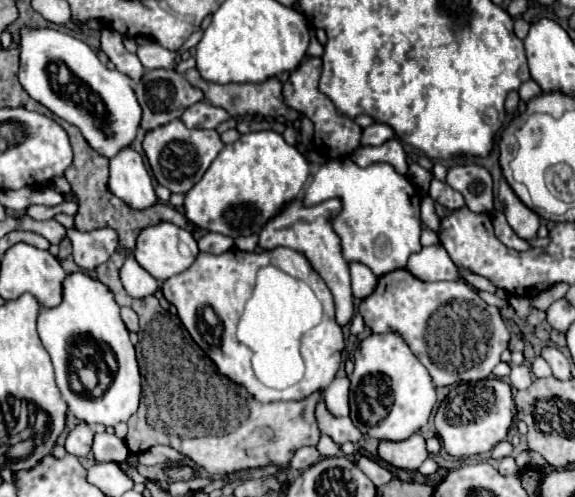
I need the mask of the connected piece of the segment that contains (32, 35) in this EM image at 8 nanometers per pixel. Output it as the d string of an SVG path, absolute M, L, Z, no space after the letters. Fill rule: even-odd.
M21 28L21 32L19 32L19 52L21 52L19 82L25 88L25 92L33 100L37 100L45 108L49 108L55 116L75 124L83 132L85 140L91 144L93 150L111 158L121 148L125 148L133 142L137 128L139 128L139 120L141 120L141 106L137 104L133 86L131 86L133 80L127 74L121 74L117 70L107 70L99 62L97 54L85 42L81 42L81 40L69 36L69 34L63 34L59 30L53 30L53 28ZM51 62L57 62L57 64L63 62L79 80L83 80L101 98L101 102L105 104L105 110L107 110L103 124L101 124L97 114L91 114L87 108L77 106L75 102L59 96L51 88L51 82L49 82L49 76L47 76L47 66Z

